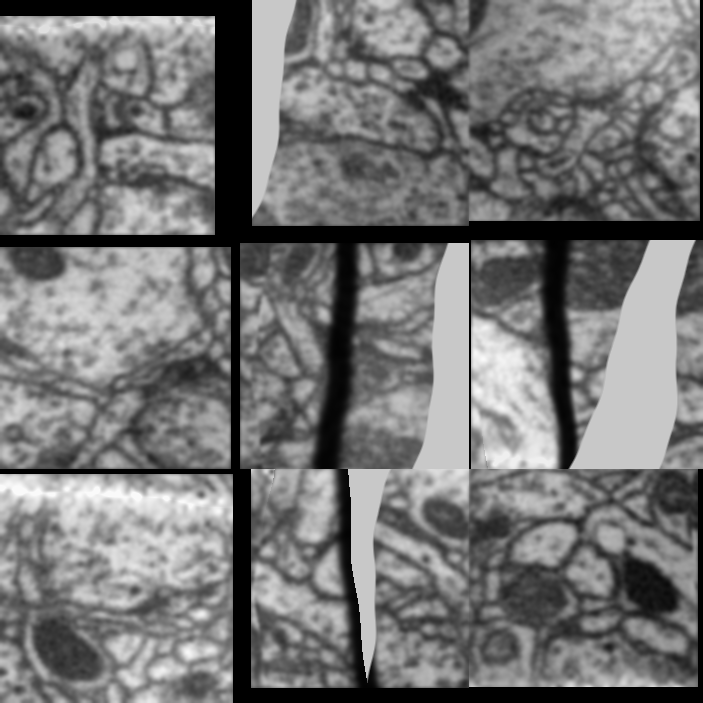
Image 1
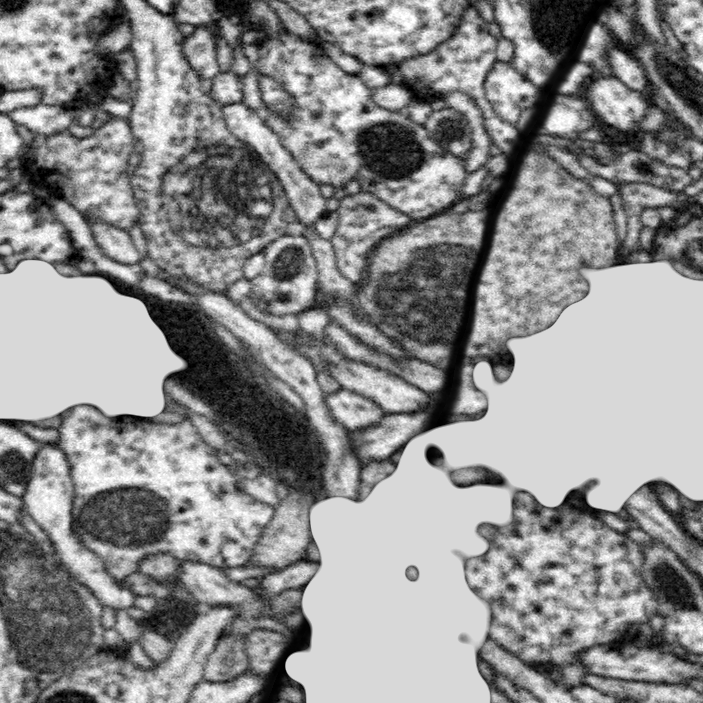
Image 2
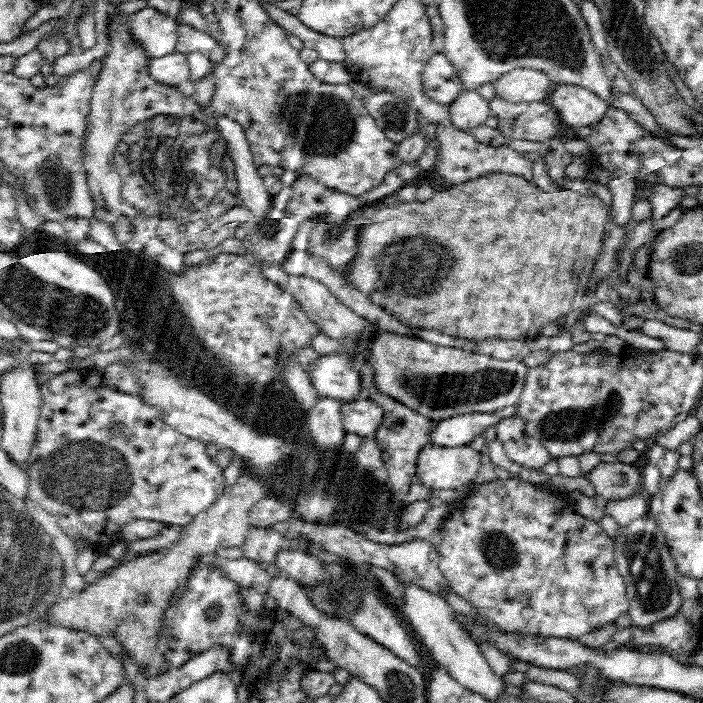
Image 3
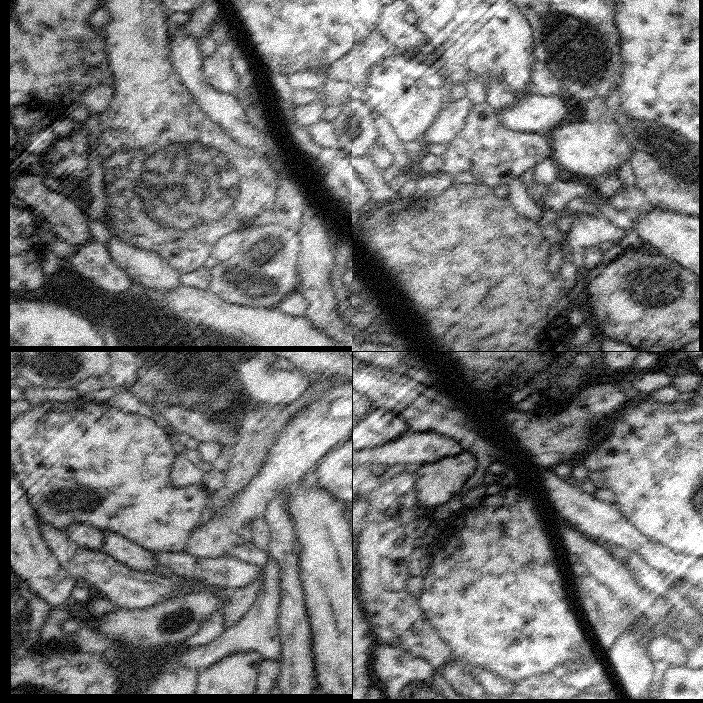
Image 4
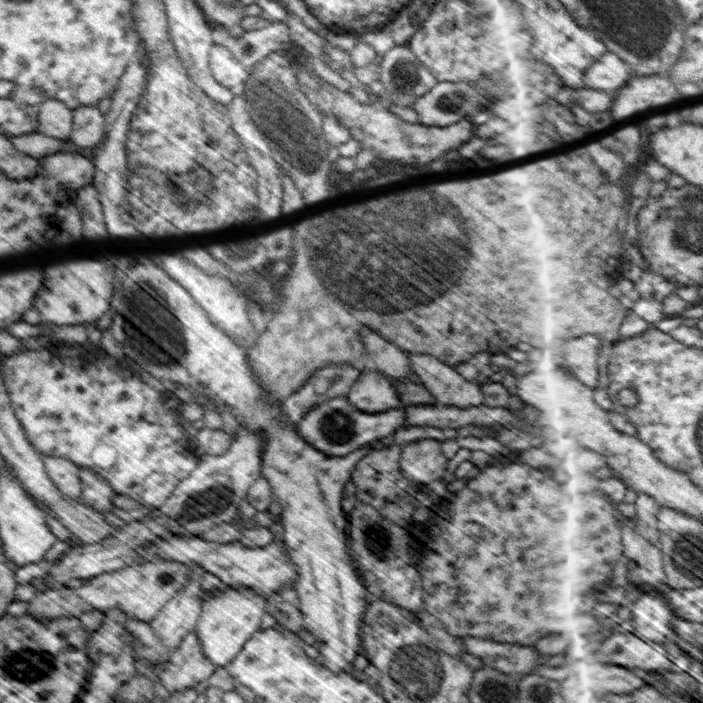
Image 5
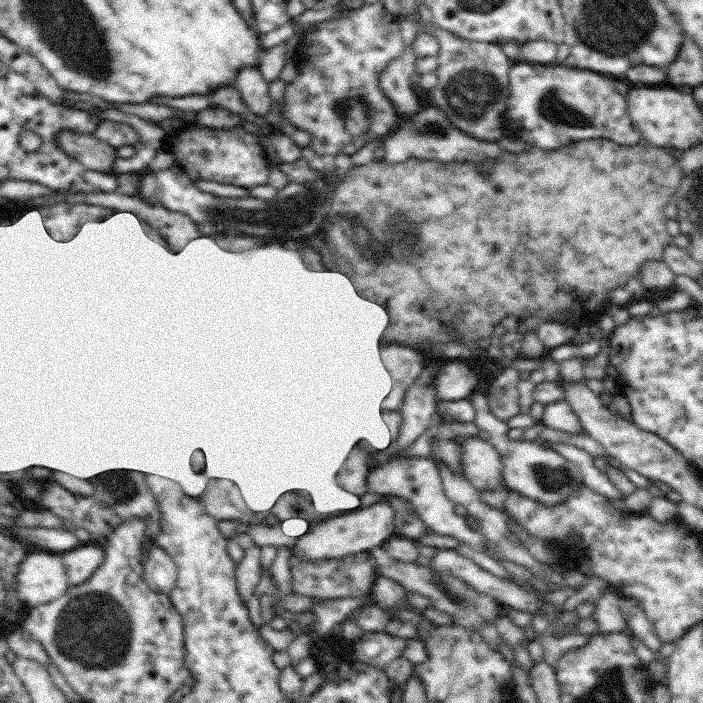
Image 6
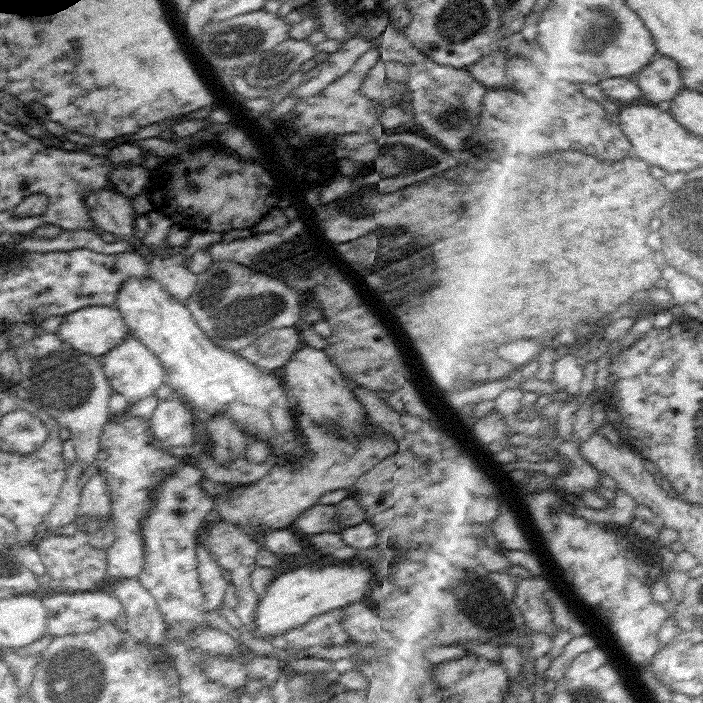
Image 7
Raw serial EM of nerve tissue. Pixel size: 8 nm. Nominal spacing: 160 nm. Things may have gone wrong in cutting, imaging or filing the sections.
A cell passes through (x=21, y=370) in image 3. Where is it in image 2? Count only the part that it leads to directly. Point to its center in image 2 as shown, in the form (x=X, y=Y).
(x=49, y=500)

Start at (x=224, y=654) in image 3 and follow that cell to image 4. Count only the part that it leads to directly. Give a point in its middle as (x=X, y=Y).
(x=240, y=601)

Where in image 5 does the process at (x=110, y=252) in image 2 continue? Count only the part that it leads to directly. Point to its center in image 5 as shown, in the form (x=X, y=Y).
(x=0, y=151)

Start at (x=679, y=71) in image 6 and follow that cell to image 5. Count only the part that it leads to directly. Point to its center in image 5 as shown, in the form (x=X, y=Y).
(x=610, y=73)

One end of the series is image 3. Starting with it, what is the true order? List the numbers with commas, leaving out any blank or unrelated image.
3, 2, 4, 5, 1, 7, 6

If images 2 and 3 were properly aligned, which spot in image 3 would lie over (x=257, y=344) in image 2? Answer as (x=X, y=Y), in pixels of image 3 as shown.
(x=230, y=300)

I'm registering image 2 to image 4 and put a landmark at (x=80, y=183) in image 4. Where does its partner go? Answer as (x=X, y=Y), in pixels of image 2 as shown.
(x=114, y=186)

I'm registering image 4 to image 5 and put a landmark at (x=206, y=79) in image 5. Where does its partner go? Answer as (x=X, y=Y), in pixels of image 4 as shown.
(x=202, y=89)

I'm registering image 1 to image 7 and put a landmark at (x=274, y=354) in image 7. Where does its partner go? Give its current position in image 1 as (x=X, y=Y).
(x=520, y=318)

